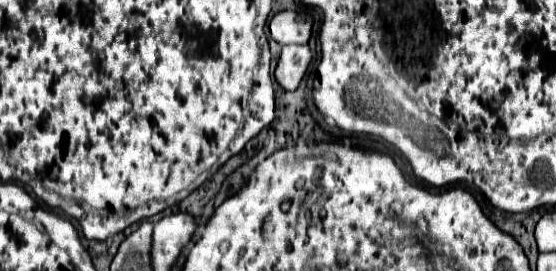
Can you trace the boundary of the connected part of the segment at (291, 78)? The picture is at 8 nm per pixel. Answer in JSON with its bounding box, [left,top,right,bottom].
[275,46,311,90]

